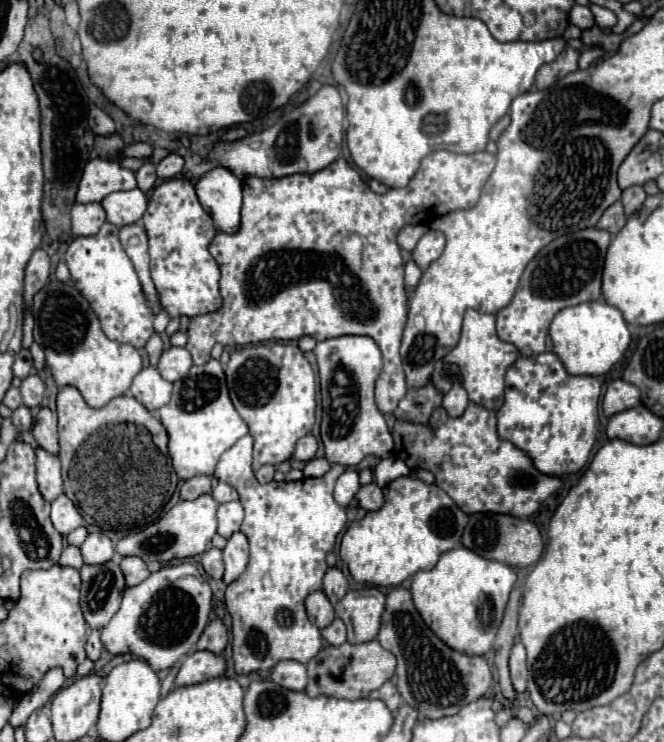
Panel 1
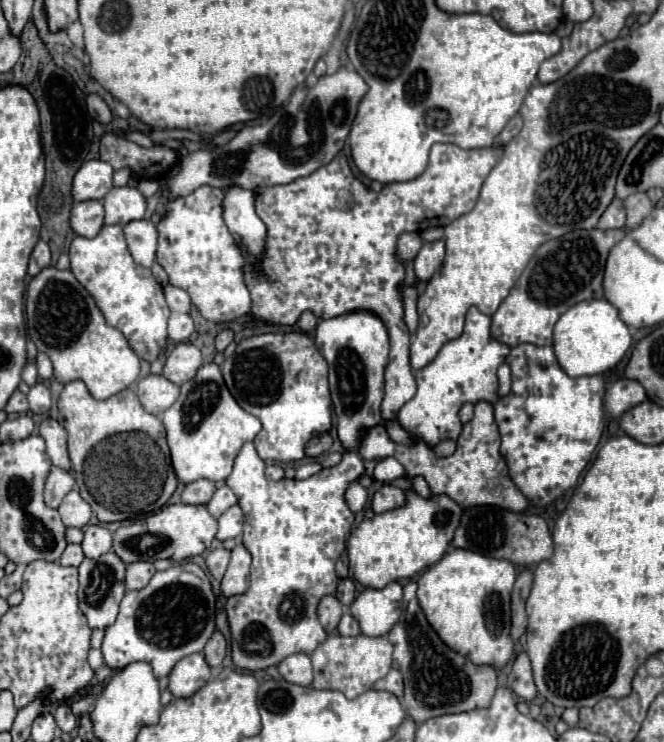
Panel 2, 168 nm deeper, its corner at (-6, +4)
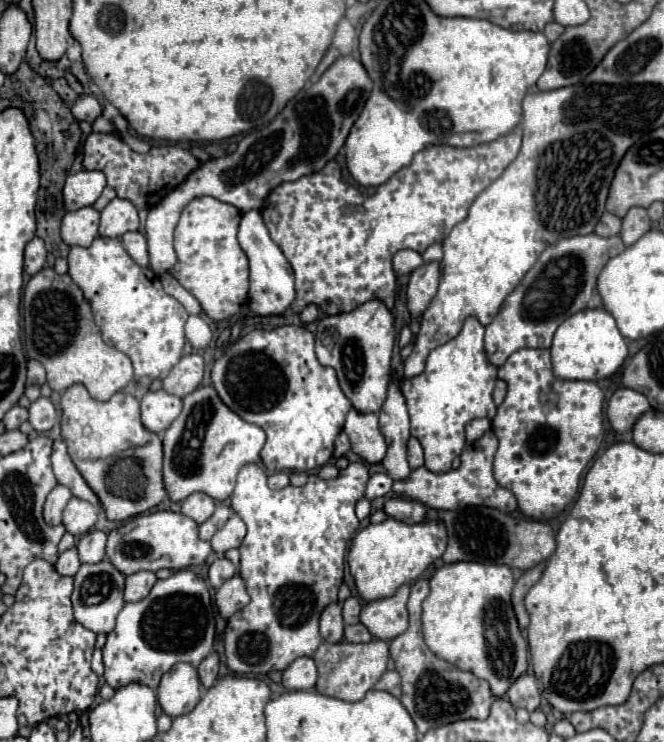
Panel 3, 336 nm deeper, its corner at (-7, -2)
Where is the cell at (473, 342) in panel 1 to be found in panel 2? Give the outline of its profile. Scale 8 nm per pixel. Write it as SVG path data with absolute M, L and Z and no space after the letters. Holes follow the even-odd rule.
M475 306L469 308L463 334L447 342L429 366L415 372L417 394L403 404L397 422L431 446L441 440L457 440L461 404L475 404L481 400L495 404L499 400L497 368L505 362L509 352L511 348L507 344L491 336L491 316L479 312Z

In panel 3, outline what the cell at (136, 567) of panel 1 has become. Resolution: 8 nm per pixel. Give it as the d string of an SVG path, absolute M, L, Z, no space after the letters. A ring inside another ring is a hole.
M136 572L132 576L126 576L126 588L124 588L124 600L126 602L138 602L156 584L156 574L154 572Z

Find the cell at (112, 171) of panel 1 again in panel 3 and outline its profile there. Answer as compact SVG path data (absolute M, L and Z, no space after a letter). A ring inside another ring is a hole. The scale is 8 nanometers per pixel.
M80 170L66 178L62 196L66 210L80 210L84 206L92 206L102 190L106 188L106 176L102 172Z

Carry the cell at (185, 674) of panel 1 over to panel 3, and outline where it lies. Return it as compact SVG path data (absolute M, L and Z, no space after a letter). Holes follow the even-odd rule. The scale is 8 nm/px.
M174 664L158 684L158 704L170 718L188 714L200 700L198 672L190 664Z

